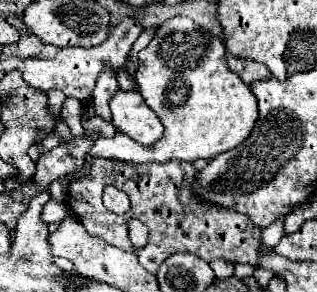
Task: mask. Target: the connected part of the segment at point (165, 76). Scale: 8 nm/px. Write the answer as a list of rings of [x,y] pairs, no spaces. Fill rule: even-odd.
[[[185,16],[169,18],[155,30],[155,36],[149,42],[149,46],[139,52],[139,68],[135,72],[135,80],[137,80],[139,92],[145,98],[147,106],[159,116],[159,120],[165,126],[163,138],[151,148],[145,148],[131,138],[97,138],[85,158],[85,164],[83,164],[85,172],[91,170],[93,158],[119,158],[119,160],[125,160],[131,164],[167,162],[173,158],[187,160],[187,162],[193,162],[197,158],[211,160],[217,154],[239,146],[255,126],[255,120],[257,120],[255,94],[235,72],[231,72],[227,68],[225,46],[221,42],[221,38],[209,34],[209,30],[197,26],[191,18],[185,18]]]

